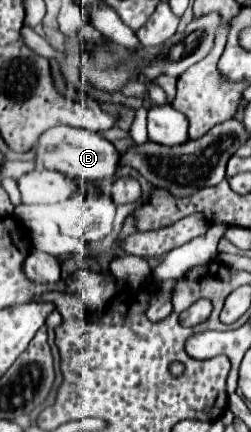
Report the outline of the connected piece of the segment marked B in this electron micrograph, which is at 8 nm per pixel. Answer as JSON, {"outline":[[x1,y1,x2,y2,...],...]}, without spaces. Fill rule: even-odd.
{"outline":[[52,127,40,137,38,163,46,169,56,169,72,179,86,179,100,183,102,179,116,179,120,165,120,151,102,135,80,127]]}

